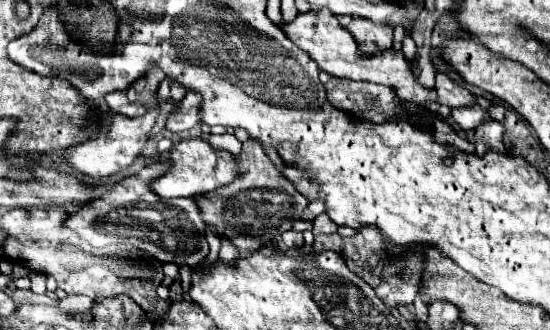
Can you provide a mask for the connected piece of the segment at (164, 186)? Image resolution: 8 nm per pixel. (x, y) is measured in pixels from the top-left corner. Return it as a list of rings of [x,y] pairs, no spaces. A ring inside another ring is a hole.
[[[202,138],[180,140],[180,142],[176,142],[172,146],[170,152],[164,152],[160,158],[170,162],[170,170],[166,174],[162,174],[160,178],[152,180],[150,182],[150,190],[154,194],[158,194],[162,200],[168,200],[170,196],[192,198],[196,194],[210,192],[210,190],[216,190],[220,186],[226,186],[226,184],[230,184],[238,176],[238,166],[236,166],[234,156],[230,156],[228,152],[216,152]]]

